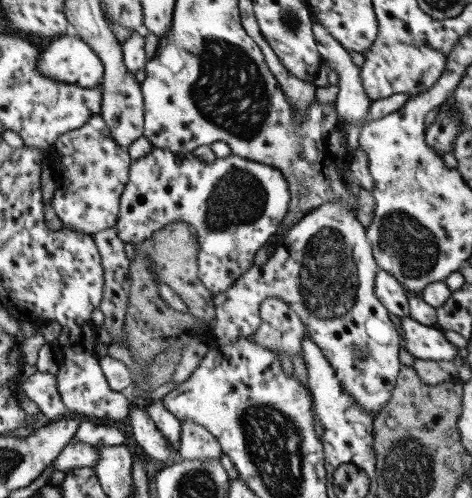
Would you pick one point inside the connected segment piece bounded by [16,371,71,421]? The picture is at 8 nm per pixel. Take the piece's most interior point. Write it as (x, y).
(42, 388)

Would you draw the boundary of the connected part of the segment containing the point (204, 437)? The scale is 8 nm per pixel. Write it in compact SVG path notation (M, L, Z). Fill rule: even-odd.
M194 421L181 422L181 435L177 452L182 459L201 460L218 459L223 455L217 438L204 426Z

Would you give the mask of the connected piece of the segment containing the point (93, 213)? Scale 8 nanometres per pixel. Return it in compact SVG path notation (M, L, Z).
M101 115L91 116L80 128L61 134L53 146L48 149L46 159L50 170L55 174L52 180L56 183L51 205L64 227L94 236L117 224L120 212L119 200L129 179L129 166L134 160L128 150L122 149L115 139L111 138Z

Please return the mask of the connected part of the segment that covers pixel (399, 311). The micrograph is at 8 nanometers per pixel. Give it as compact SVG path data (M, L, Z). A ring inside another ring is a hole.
M380 268L374 282L374 291L380 303L390 314L398 318L409 316L408 300L411 294L400 285L396 278Z

